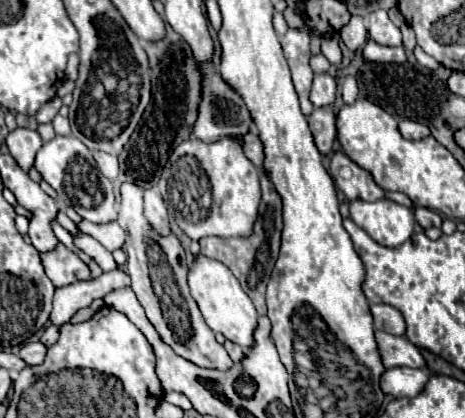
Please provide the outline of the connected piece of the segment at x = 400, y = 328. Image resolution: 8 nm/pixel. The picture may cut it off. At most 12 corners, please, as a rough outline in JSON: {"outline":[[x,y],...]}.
{"outline":[[369,305],[375,329],[405,335],[403,315],[395,307]]}

